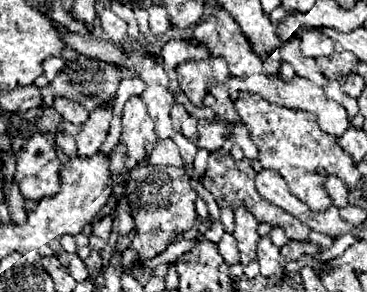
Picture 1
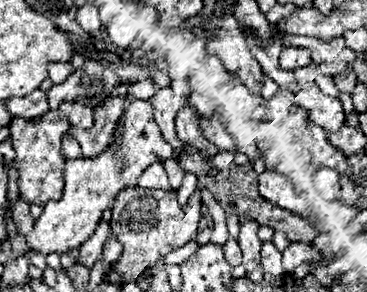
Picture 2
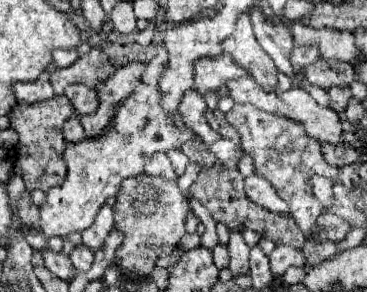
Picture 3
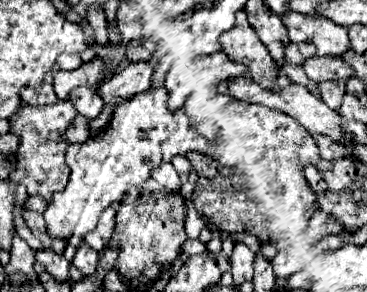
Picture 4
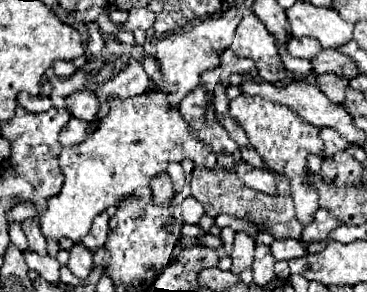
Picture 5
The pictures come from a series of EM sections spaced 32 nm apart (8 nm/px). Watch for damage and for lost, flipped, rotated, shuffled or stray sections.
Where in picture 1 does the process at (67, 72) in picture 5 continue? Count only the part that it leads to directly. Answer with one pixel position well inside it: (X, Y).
(53, 67)

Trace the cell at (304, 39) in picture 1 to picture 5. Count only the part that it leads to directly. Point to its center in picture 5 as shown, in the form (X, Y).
(307, 49)

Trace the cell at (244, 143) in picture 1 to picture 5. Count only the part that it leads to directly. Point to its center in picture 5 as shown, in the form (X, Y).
(133, 145)

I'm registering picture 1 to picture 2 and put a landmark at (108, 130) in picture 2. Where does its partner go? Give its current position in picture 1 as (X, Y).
(103, 124)

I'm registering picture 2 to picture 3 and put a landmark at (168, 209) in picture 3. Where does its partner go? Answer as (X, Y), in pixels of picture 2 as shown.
(165, 223)

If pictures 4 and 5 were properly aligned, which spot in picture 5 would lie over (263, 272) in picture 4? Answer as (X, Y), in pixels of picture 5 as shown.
(263, 257)

